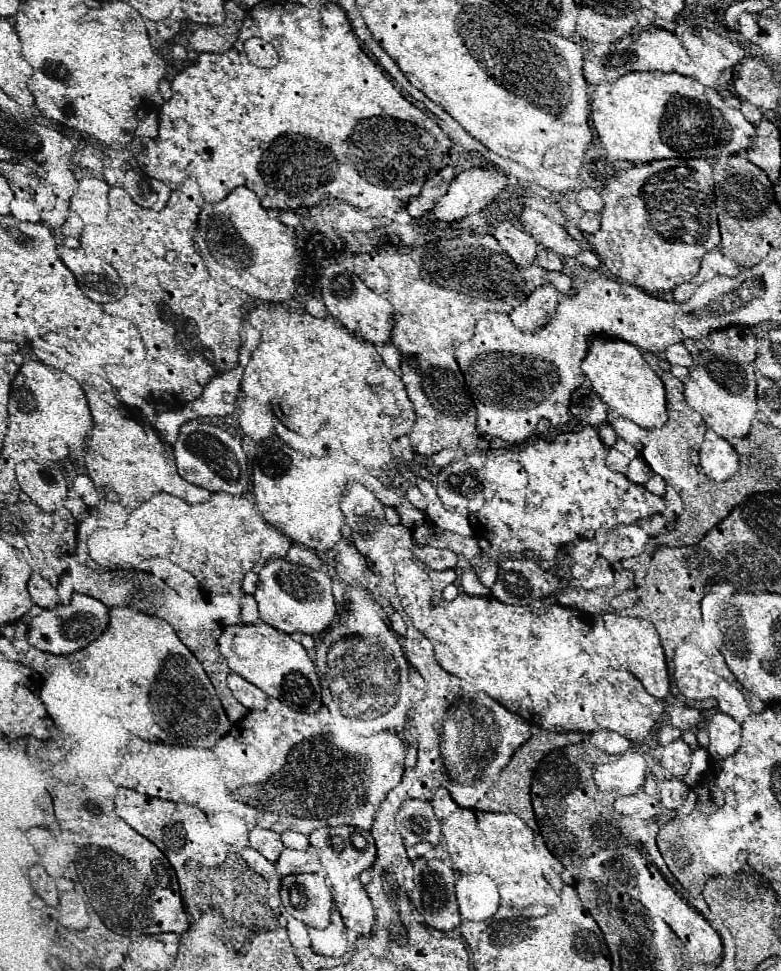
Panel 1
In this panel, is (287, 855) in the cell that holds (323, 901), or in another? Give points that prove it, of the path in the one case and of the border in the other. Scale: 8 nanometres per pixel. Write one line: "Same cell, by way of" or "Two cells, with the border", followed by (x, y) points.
Two cells, with the border (282, 875), (323, 872)

